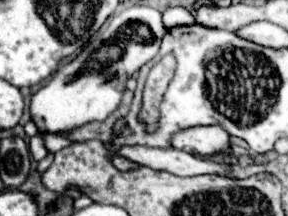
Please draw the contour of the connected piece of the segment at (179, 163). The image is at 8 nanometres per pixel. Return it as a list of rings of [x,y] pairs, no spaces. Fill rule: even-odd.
[[[126,147],[120,149],[124,157],[130,157],[132,161],[158,169],[158,171],[168,171],[180,177],[194,177],[194,175],[222,175],[222,177],[232,177],[232,167],[226,163],[216,163],[214,159],[204,159],[204,157],[194,157],[190,153],[178,151],[174,147],[170,149],[150,149],[150,147]]]

